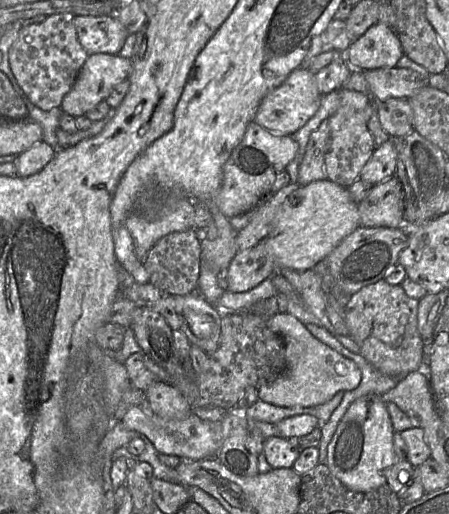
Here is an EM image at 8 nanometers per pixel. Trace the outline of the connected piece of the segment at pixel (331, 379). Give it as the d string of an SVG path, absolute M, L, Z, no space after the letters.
M276 313L267 319L268 328L284 342L286 368L282 374L257 388L260 400L283 407L311 407L329 401L337 392L355 389L361 381L357 364L317 338L290 313Z

